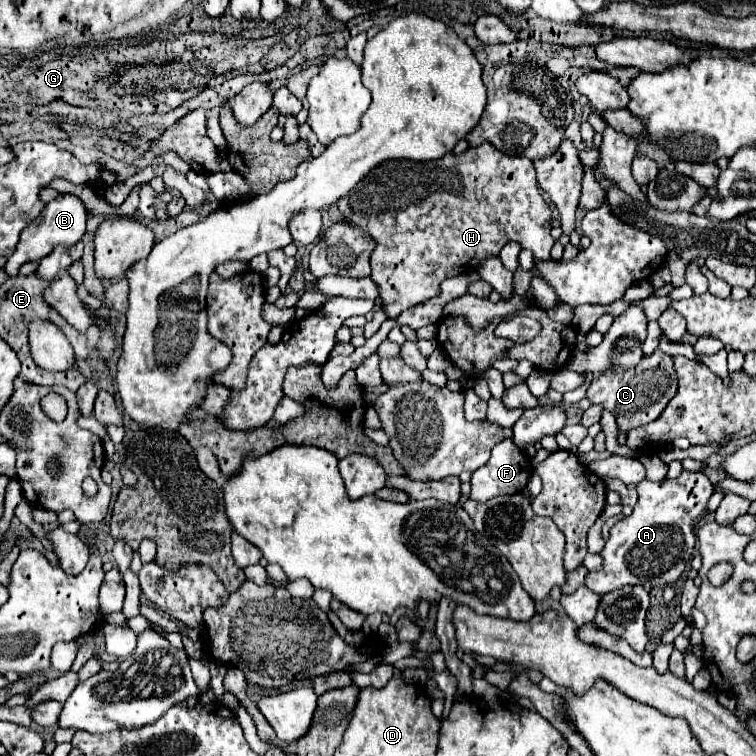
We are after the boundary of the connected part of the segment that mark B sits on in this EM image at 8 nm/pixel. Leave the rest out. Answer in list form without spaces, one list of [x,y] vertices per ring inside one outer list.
[[[58,194],[52,202],[48,202],[42,210],[42,214],[22,232],[22,238],[16,246],[16,252],[6,260],[4,264],[4,270],[10,278],[16,278],[18,274],[18,268],[24,264],[24,262],[30,262],[30,260],[40,260],[44,258],[46,254],[50,254],[50,250],[56,246],[56,244],[66,244],[66,246],[72,246],[76,242],[80,242],[80,238],[84,236],[86,232],[86,210],[80,202],[80,198],[76,198],[74,194]]]

